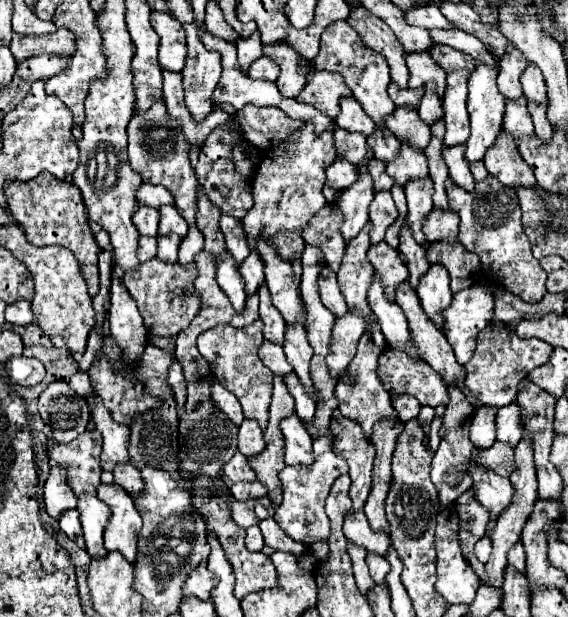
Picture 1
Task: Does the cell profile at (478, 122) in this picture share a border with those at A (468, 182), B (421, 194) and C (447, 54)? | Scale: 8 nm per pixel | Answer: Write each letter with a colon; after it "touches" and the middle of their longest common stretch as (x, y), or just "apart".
A: touches (464, 157)
B: apart
C: touches (466, 104)

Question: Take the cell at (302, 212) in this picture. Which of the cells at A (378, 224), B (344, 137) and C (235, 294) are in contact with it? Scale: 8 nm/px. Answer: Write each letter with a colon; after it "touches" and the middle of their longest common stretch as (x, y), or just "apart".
A: apart
B: touches (333, 142)
C: apart

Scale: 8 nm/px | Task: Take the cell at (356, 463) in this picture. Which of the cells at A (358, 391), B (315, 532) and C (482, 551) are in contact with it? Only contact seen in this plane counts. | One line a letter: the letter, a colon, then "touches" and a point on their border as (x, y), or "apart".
A: touches (354, 422)
B: touches (338, 453)
C: apart

